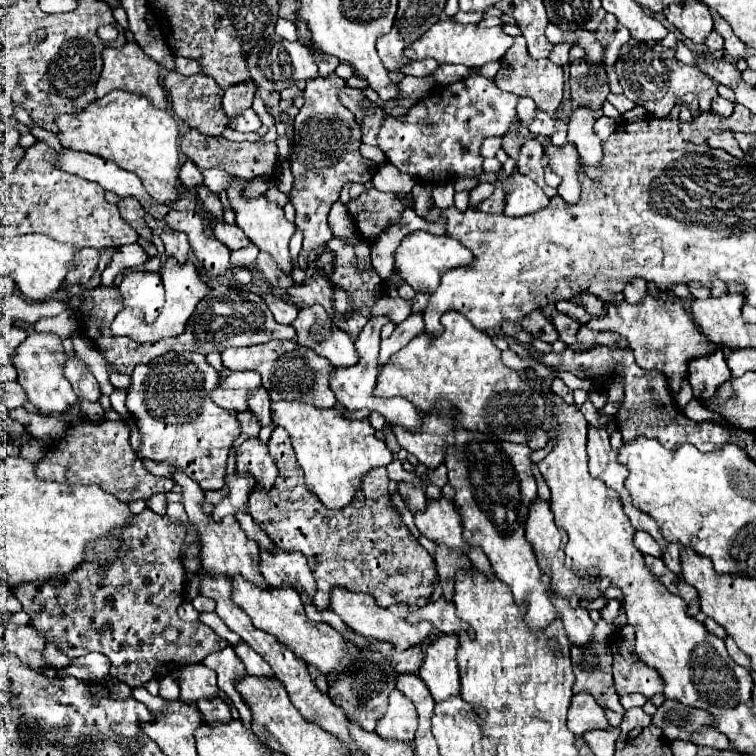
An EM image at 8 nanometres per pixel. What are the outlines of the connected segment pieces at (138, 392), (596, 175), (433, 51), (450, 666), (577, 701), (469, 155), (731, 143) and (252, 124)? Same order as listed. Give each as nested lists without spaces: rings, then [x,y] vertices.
[[[167,352],[155,358],[149,364],[137,366],[131,376],[131,388],[127,394],[127,410],[135,418],[143,444],[139,450],[139,458],[151,458],[157,462],[169,462],[177,470],[183,470],[191,480],[195,480],[203,490],[219,490],[223,488],[225,468],[227,468],[227,452],[233,446],[233,440],[241,434],[241,424],[237,420],[237,412],[225,410],[211,400],[211,392],[217,386],[217,372],[207,364],[205,356],[195,352]]]
[[[579,106],[573,110],[569,118],[569,142],[573,142],[579,150],[579,156],[585,164],[585,172],[593,176],[593,180],[601,178],[601,168],[597,166],[601,162],[601,140],[593,132],[593,112],[589,108]]]
[[[441,18],[433,24],[419,40],[405,48],[405,56],[409,60],[435,58],[439,64],[463,64],[469,68],[483,66],[491,60],[503,58],[503,54],[513,44],[513,38],[503,32],[503,28],[481,28],[477,24],[459,24],[453,18]]]
[[[437,634],[429,648],[419,676],[429,686],[435,702],[459,694],[459,668],[457,668],[459,640],[455,634]]]
[[[579,692],[571,700],[567,726],[573,734],[585,734],[595,728],[609,728],[609,722],[603,714],[603,708],[593,700],[589,692]]]
[[[469,76],[449,86],[435,86],[421,102],[411,106],[409,112],[399,118],[389,116],[377,104],[365,100],[361,104],[363,144],[377,146],[387,156],[387,162],[397,166],[401,172],[407,172],[419,180],[427,180],[433,184],[451,182],[459,176],[481,176],[483,158],[479,156],[479,144],[489,136],[505,136],[509,132],[517,114],[515,106],[517,106],[517,96],[509,92],[501,92],[495,86],[495,82],[487,80],[485,76]]]
[[[719,132],[719,134],[713,134],[713,136],[709,136],[707,142],[709,142],[713,148],[721,148],[721,150],[729,152],[731,156],[735,156],[735,158],[739,158],[739,160],[745,158],[743,150],[739,148],[739,144],[737,144],[737,140],[733,138],[731,132]]]
[[[247,108],[241,114],[237,114],[233,118],[233,122],[229,122],[229,126],[239,132],[257,132],[261,128],[261,120],[253,108]]]

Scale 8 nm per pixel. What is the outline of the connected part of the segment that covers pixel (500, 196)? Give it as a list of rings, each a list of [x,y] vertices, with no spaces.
[[[497,186],[495,192],[491,194],[491,198],[483,200],[483,202],[477,206],[477,210],[481,210],[481,212],[491,212],[491,214],[501,214],[501,212],[503,212],[503,202],[505,202],[505,192],[501,192],[501,188]]]

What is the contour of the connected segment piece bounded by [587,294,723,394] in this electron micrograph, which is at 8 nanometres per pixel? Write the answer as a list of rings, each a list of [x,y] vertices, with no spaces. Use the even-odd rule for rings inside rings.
[[[645,294],[643,302],[639,304],[629,304],[625,300],[621,304],[609,304],[609,314],[605,318],[591,318],[587,326],[591,326],[593,330],[613,330],[625,336],[637,364],[645,370],[661,372],[673,394],[681,390],[681,382],[685,380],[687,366],[693,358],[709,356],[715,350],[723,348],[721,344],[713,344],[711,340],[707,340],[697,330],[691,314],[687,314],[681,300],[669,294],[665,294],[665,300],[661,296]]]

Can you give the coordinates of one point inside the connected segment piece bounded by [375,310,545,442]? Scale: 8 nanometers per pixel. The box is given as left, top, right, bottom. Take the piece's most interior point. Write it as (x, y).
(462, 365)

